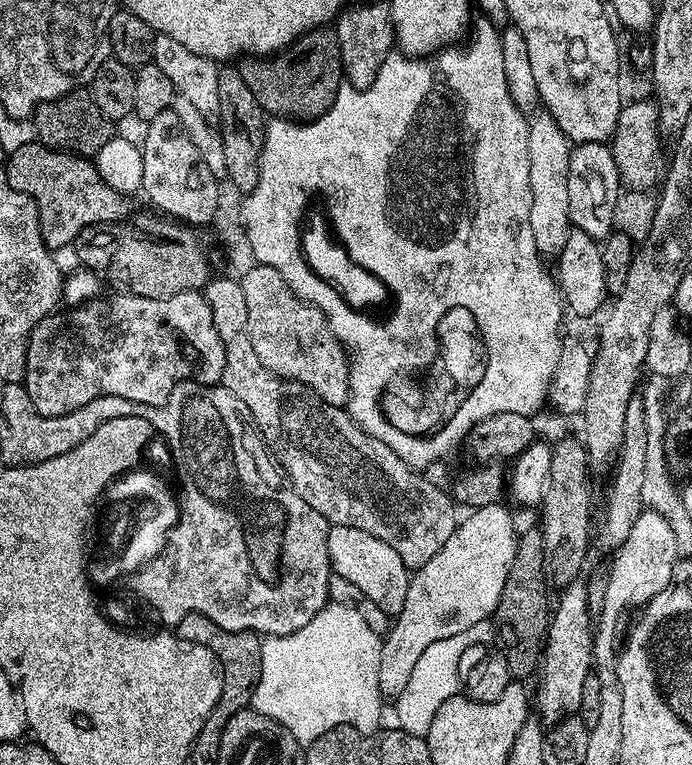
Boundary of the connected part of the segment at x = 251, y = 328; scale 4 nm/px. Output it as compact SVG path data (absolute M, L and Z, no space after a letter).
M256 264L245 276L239 277L242 286L242 294L246 297L246 310L248 311L248 337L250 346L254 346L254 354L258 354L258 362L266 366L276 376L283 380L291 380L297 384L303 384L309 392L315 392L326 402L334 406L344 408L348 403L348 387L351 374L350 357L340 339L330 330L326 318L313 304L305 304L299 296L293 292L282 274L265 264Z

